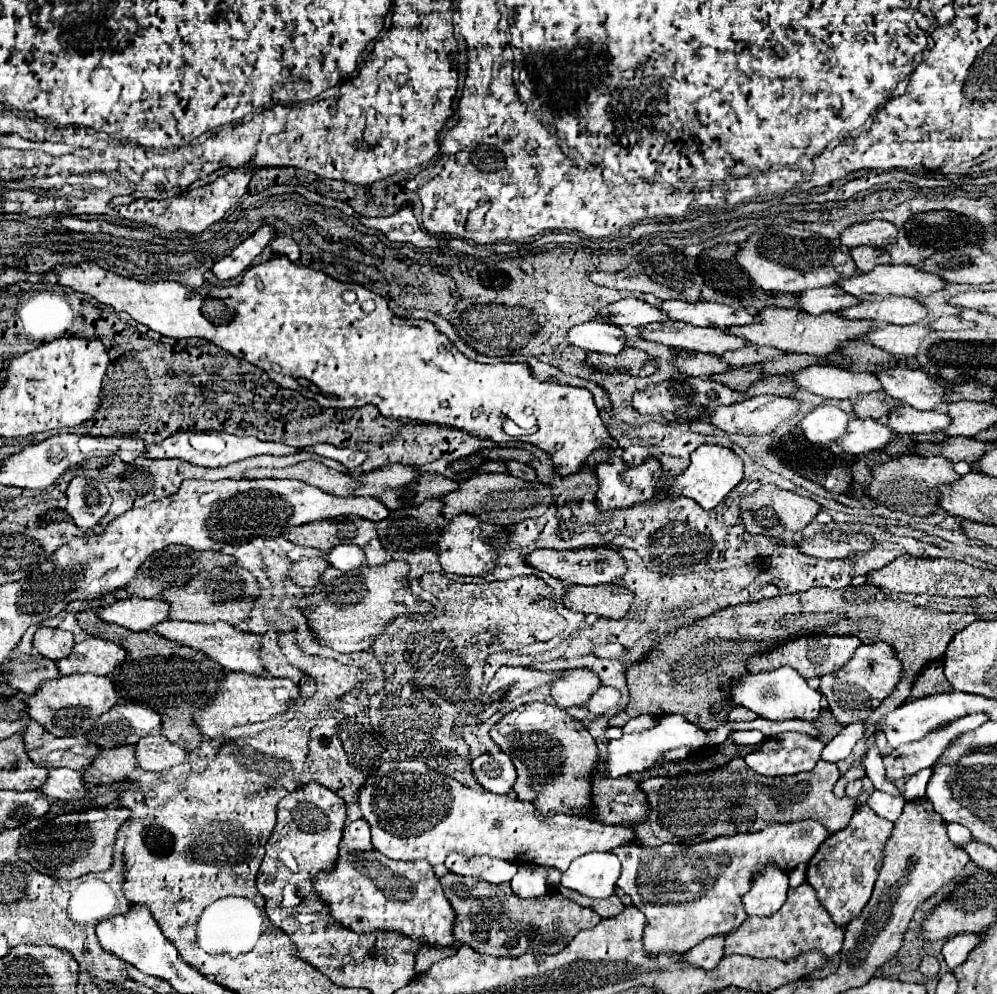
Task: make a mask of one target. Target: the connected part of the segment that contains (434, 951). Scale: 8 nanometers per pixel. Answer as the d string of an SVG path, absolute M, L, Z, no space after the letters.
M423 945L417 953L415 953L415 971L423 973L427 971L433 963L437 963L439 959L451 957L455 951L451 951L451 947L431 947L431 945Z

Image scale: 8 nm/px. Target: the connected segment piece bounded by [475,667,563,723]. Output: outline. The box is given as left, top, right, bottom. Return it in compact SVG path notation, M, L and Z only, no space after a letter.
M501 667L495 673L495 677L489 681L487 689L483 691L483 699L481 699L483 705L481 705L481 711L477 713L475 723L487 721L491 715L499 713L503 705L511 703L515 697L531 691L533 687L549 685L557 673L563 673L563 671L543 673L527 667Z

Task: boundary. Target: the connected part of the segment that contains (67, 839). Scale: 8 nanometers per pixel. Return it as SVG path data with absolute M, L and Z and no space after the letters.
M95 807L79 813L63 813L45 825L33 829L19 843L19 859L31 863L35 871L55 879L77 879L87 873L107 871L111 867L111 851L119 827L129 819L129 809Z

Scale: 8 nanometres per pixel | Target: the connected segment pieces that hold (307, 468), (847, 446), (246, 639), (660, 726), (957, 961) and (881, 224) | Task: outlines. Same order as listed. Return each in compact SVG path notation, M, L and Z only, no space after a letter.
M303 461L291 467L283 467L283 469L249 469L243 473L243 477L249 479L297 479L303 483L309 483L313 487L319 487L321 491L329 493L329 495L353 495L353 491L357 489L357 479L345 473L337 473L317 461Z
M851 419L847 423L847 431L843 435L843 439L839 439L839 447L845 453L869 453L869 451L877 451L883 449L893 437L893 431L877 421L877 419Z
M163 621L163 623L157 623L153 627L153 631L169 641L177 641L181 645L187 645L195 651L201 651L205 657L217 661L223 669L227 671L241 671L241 673L253 673L253 675L263 675L265 669L261 665L261 659L259 659L259 635L251 635L251 633L245 633L245 631L239 631L235 629L233 625L229 623L213 623L213 625L205 625L205 623L187 623L187 621Z
M663 715L653 729L641 731L641 733L623 733L621 739L615 739L615 741L607 743L607 757L603 761L605 775L607 777L623 777L623 775L631 775L631 773L637 773L637 771L647 771L649 767L655 765L655 761L665 751L681 747L681 745L699 749L699 747L705 745L705 741L707 741L705 731L701 731L697 725L689 723L681 715Z
M957 935L955 939L949 939L943 945L943 957L947 961L947 967L953 971L957 965L961 965L969 953L981 943L979 935Z
M867 221L855 223L839 233L839 243L843 247L859 247L871 245L885 249L897 239L897 227L889 221Z

